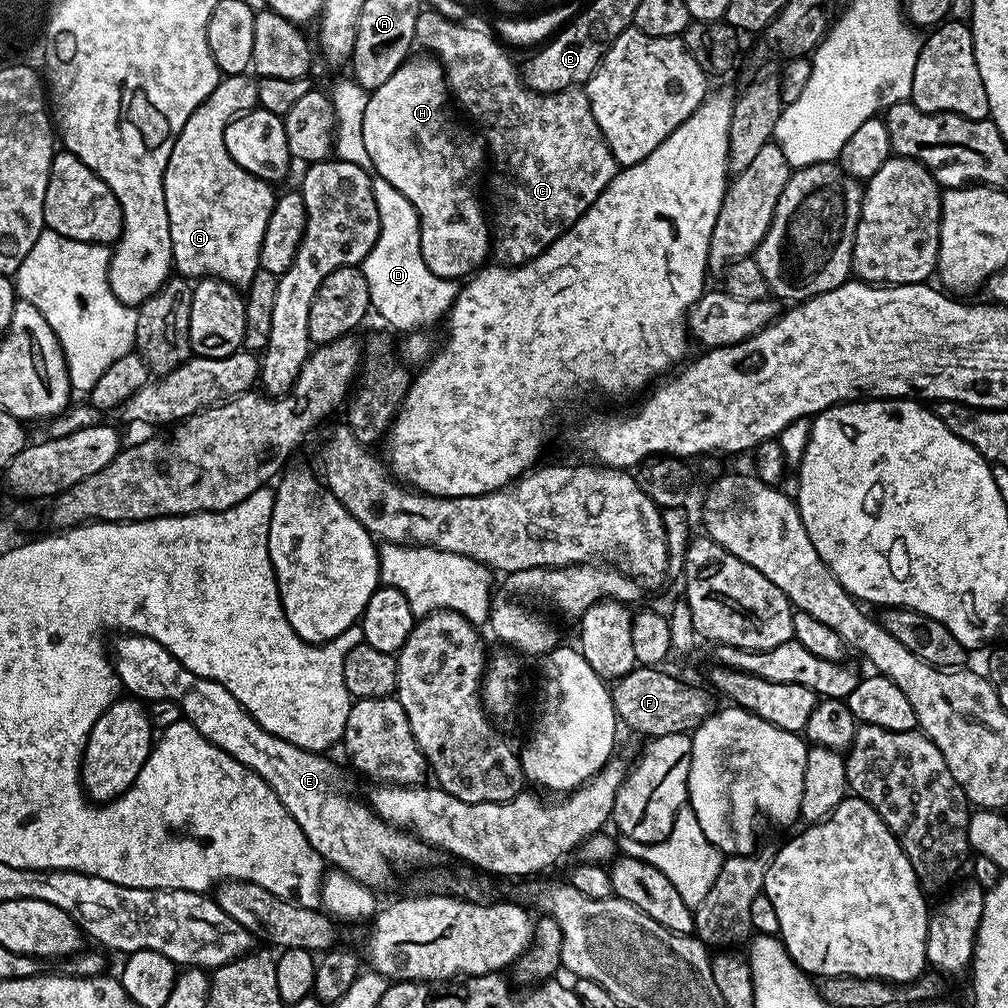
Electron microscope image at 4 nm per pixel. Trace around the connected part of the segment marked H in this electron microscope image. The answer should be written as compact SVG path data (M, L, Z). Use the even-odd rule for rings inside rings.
M415 58L405 60L402 67L394 70L394 74L390 74L390 78L386 78L386 82L382 82L382 86L369 91L366 114L362 118L362 142L366 142L366 154L370 154L371 171L382 177L386 182L390 182L390 186L394 186L394 190L398 190L398 194L402 194L414 206L414 210L420 219L420 249L426 266L430 266L432 273L442 277L443 280L459 281L460 276L464 276L463 278L471 277L487 261L484 259L490 256L490 224L486 219L485 205L484 208L480 205L480 196L476 193L476 183L480 180L480 171L484 168L484 160L486 164L486 145L471 127L468 127L469 129L463 128L452 117L452 112L448 109L450 93L444 78L444 68L435 59L424 59L428 60L415 60Z

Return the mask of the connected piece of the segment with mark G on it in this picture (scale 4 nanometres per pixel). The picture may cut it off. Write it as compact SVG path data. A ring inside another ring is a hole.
M251 75L224 76L218 86L186 118L186 126L182 126L182 134L174 142L174 150L170 150L170 162L166 162L164 175L164 193L166 194L166 214L170 218L170 242L172 243L172 263L179 275L195 282L201 278L225 280L235 284L237 288L247 289L260 266L263 234L266 233L268 219L276 204L277 193L272 193L273 185L262 181L254 173L248 173L238 166L227 153L223 142L223 132L227 124L238 119L245 112L257 107L256 80Z

